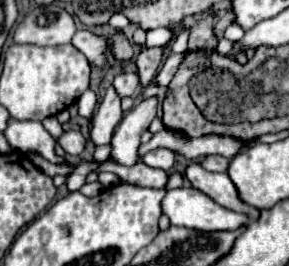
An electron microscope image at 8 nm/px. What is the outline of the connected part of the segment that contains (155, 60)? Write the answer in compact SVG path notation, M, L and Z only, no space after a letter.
M172 35L172 39L162 45L162 47L154 47L154 49L142 49L140 55L136 57L136 65L138 65L138 75L140 75L140 85L146 87L158 73L158 69L162 67L162 61L164 61L164 55L166 55L166 49L170 47L170 43L174 41L176 37Z

